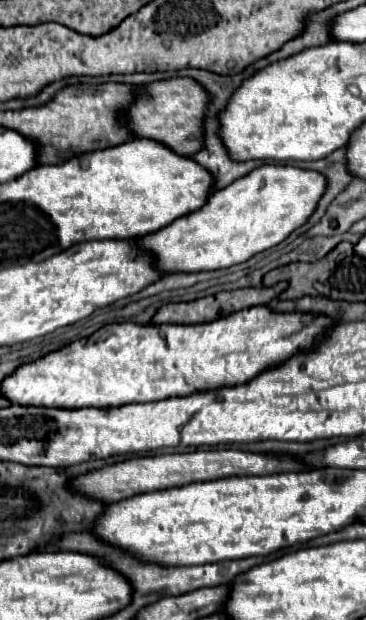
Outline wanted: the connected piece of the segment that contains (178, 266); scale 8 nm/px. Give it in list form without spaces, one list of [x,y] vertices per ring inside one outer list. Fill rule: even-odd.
[[[263,164],[253,172],[249,172],[247,176],[235,180],[227,188],[215,190],[215,194],[211,194],[211,198],[207,200],[207,206],[187,214],[185,218],[177,218],[159,232],[147,234],[145,238],[139,240],[139,244],[147,246],[147,250],[151,250],[153,254],[159,254],[159,258],[163,258],[163,266],[167,266],[171,274],[229,268],[233,264],[249,260],[257,252],[277,246],[293,230],[301,228],[309,220],[309,216],[317,210],[317,204],[325,194],[325,190],[327,190],[327,178],[321,172],[303,170],[289,164]]]

